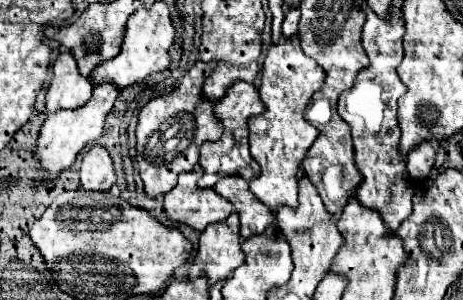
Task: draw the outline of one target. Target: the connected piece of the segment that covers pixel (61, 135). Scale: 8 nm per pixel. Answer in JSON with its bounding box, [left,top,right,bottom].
[36,82,118,180]

